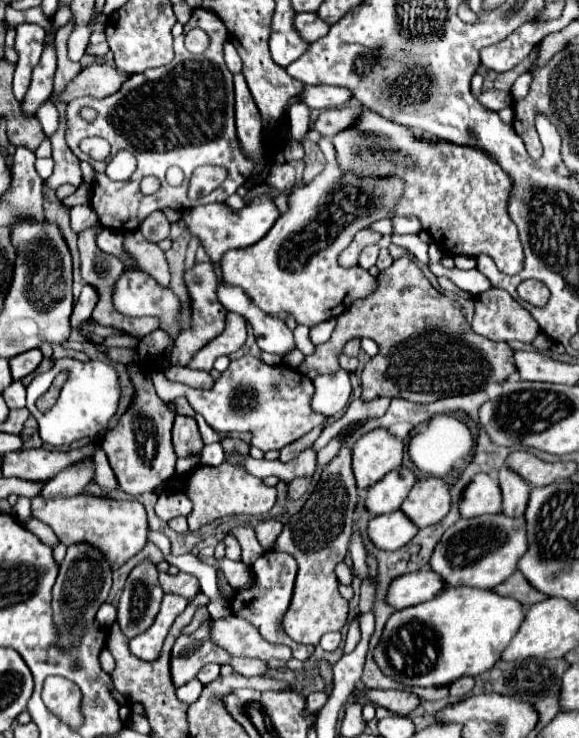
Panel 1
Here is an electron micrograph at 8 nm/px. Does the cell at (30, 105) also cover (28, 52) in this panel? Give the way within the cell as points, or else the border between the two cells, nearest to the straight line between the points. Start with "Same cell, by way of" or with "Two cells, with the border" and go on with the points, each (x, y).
Two cells, with the border (20, 103), (24, 100), (24, 97), (26, 96), (32, 78), (32, 71), (35, 69), (35, 66), (39, 64), (42, 53), (44, 52), (44, 48)

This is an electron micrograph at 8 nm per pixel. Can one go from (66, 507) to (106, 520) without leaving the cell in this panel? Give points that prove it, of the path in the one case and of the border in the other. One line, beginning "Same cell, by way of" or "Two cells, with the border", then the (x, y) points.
Same cell, by way of (106, 519)

